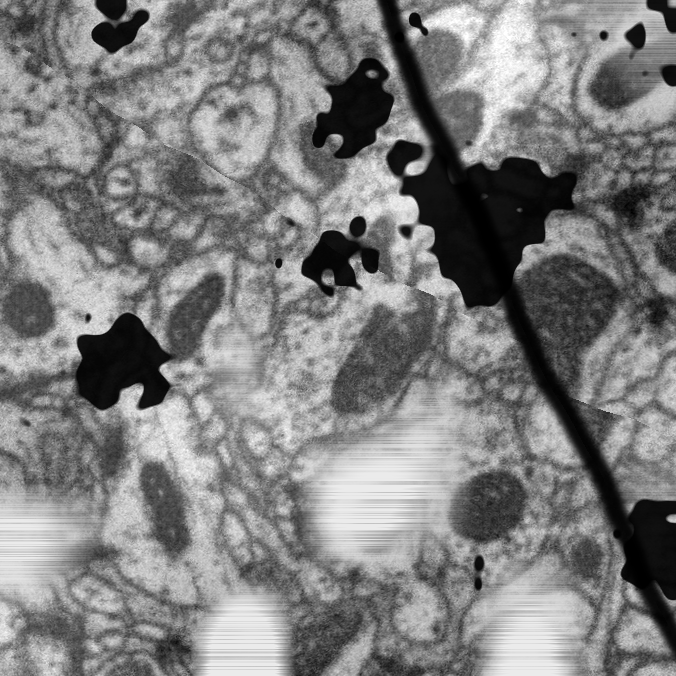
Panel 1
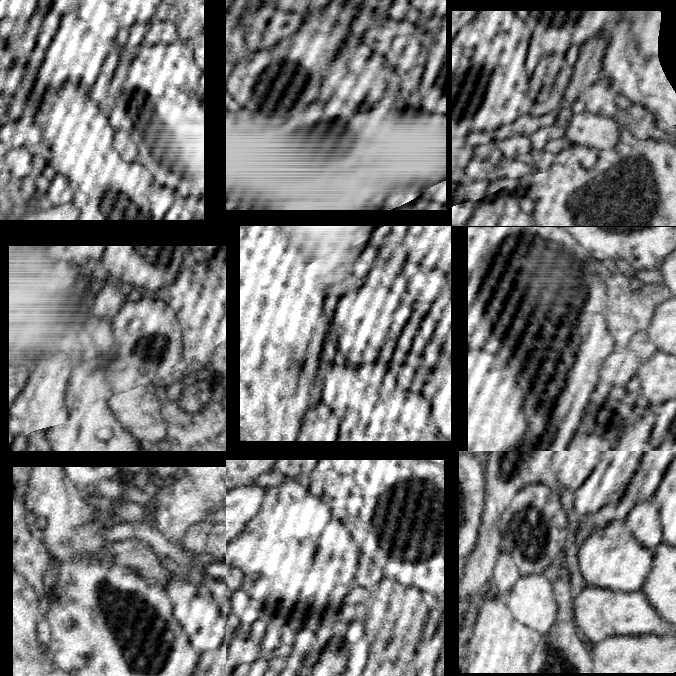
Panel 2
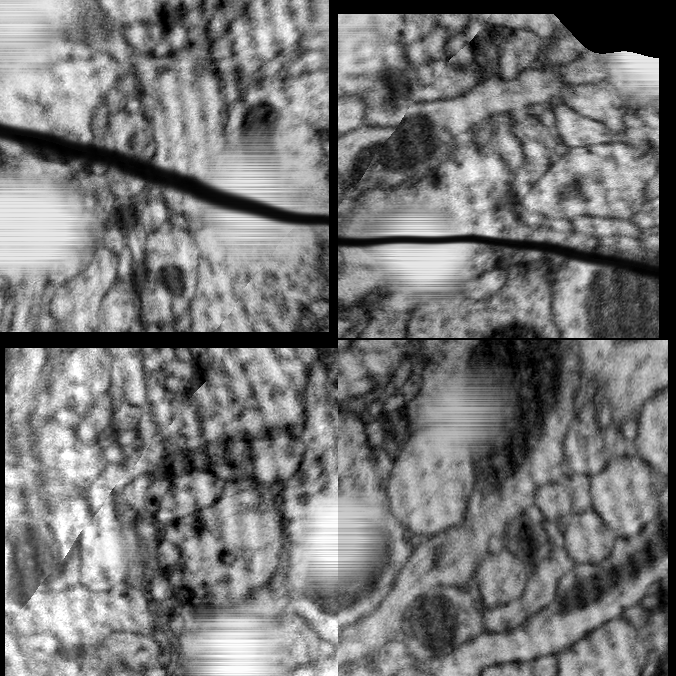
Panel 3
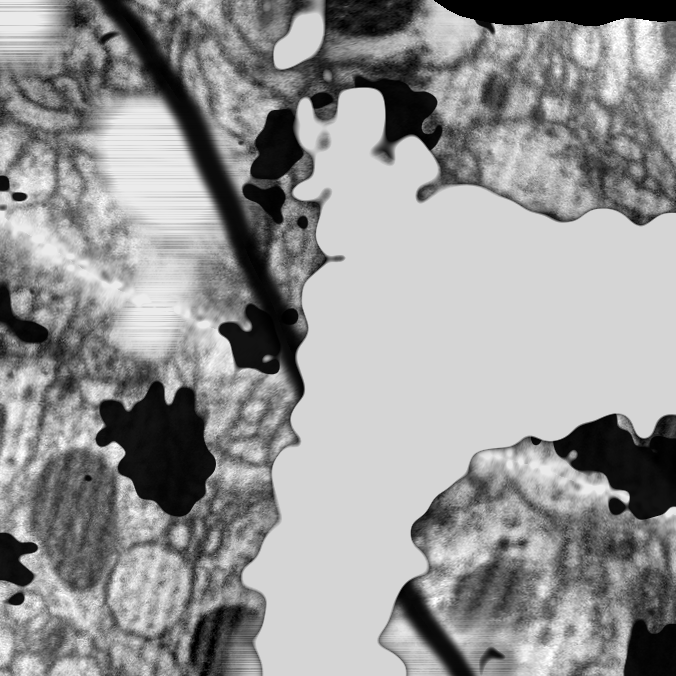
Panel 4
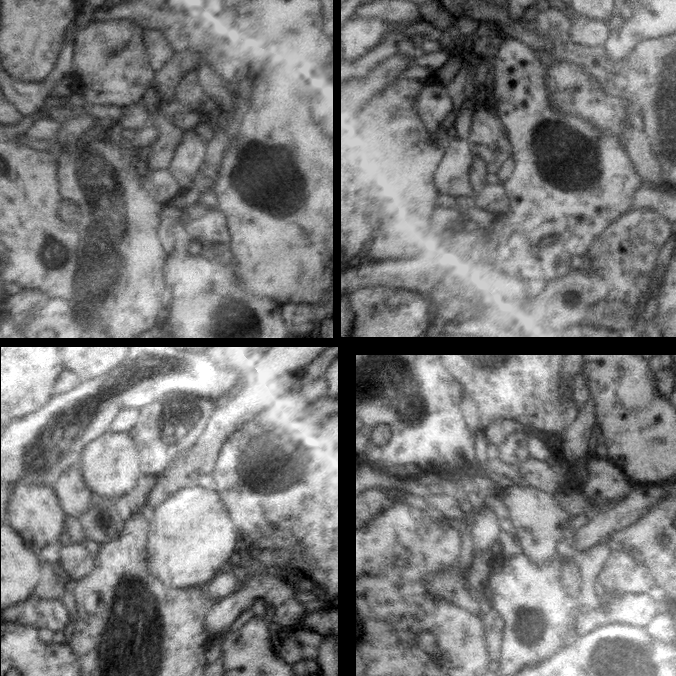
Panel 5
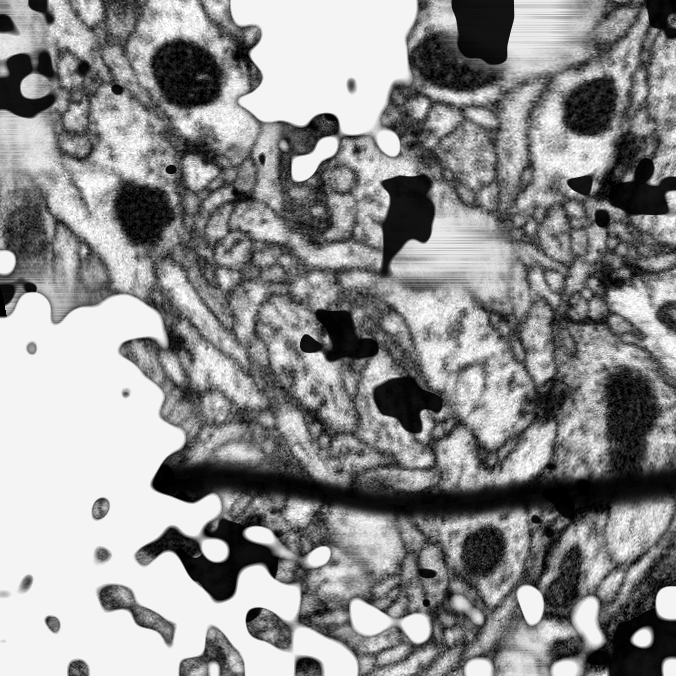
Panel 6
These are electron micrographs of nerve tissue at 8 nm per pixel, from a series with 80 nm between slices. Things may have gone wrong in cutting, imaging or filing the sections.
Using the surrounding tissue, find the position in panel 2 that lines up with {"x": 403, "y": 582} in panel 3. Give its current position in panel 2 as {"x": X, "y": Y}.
{"x": 485, "y": 500}

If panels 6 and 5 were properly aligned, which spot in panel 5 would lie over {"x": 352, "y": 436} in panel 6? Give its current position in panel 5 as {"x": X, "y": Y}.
{"x": 66, "y": 3}

